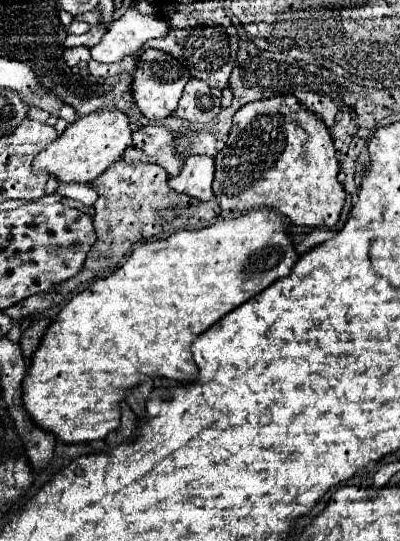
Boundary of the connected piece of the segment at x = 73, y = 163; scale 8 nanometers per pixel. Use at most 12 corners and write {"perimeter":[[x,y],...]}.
{"perimeter":[[95,111],[37,155],[63,183],[91,183],[131,145],[127,115]]}

